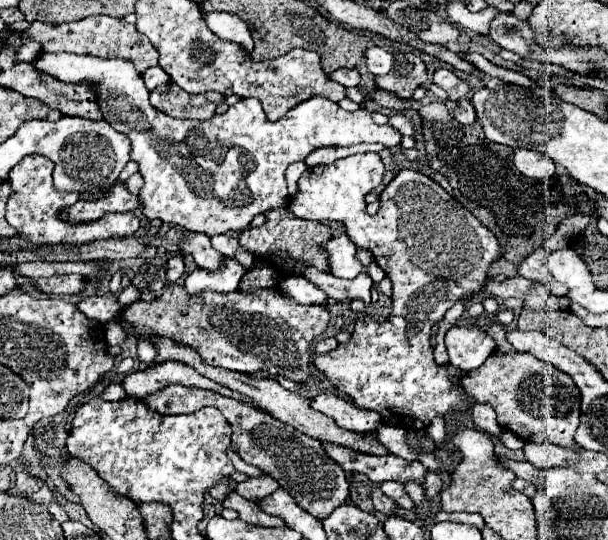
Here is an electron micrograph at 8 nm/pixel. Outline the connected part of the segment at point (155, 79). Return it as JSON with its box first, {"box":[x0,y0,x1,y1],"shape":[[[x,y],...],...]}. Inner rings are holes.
{"box":[142,67,170,91],"shape":[[[150,67],[148,71],[144,71],[144,73],[142,73],[142,79],[144,79],[144,83],[146,83],[148,91],[152,91],[152,89],[156,89],[158,85],[162,85],[162,83],[168,83],[168,81],[170,81],[170,79],[168,79],[168,75],[166,75],[160,67]]]}

